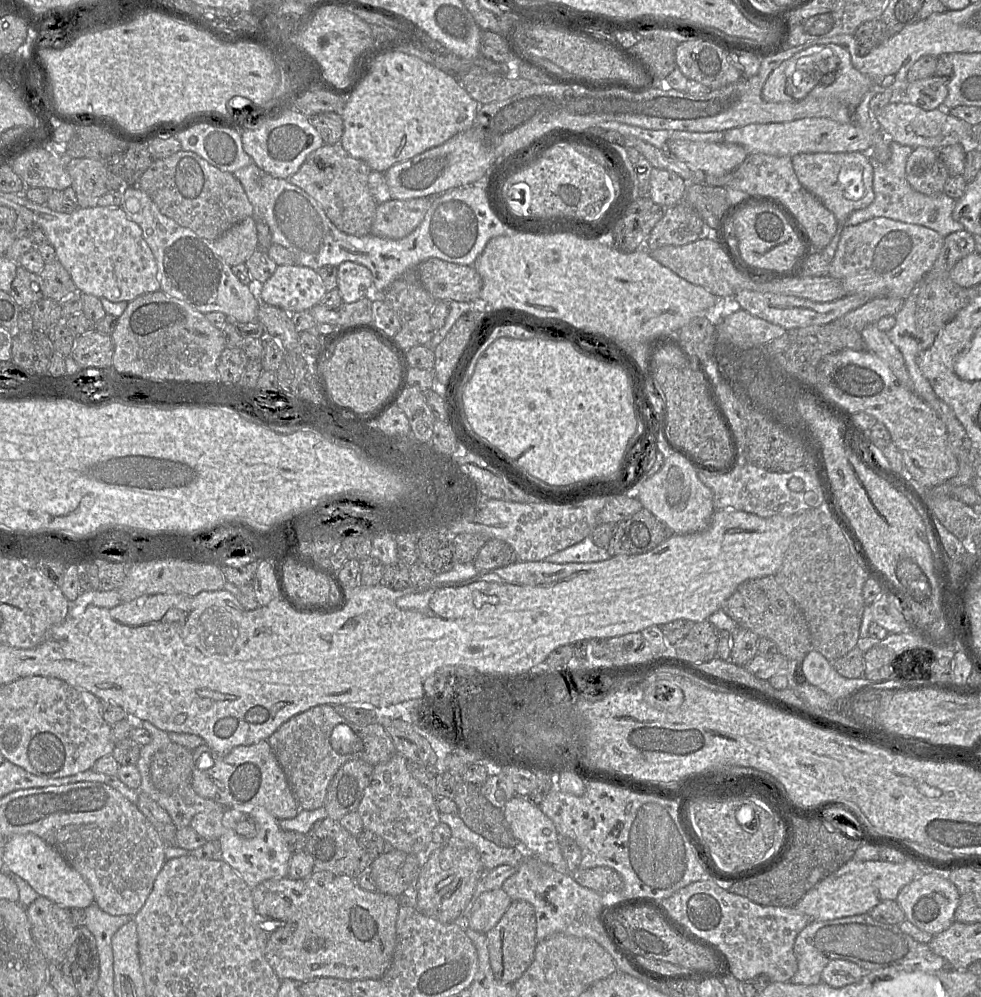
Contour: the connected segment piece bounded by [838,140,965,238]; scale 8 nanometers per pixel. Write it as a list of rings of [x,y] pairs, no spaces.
[[[890,141],[891,157],[887,162],[880,162],[871,154],[867,154],[873,167],[874,200],[867,207],[853,211],[845,221],[838,221],[838,229],[841,233],[845,227],[858,225],[875,217],[886,217],[893,220],[918,224],[931,228],[942,237],[964,230],[964,225],[953,218],[953,210],[956,200],[940,193],[938,195],[925,195],[914,190],[906,178],[906,163],[914,148]]]

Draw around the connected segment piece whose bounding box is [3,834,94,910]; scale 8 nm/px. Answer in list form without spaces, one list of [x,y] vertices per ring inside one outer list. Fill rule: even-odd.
[[[19,834],[7,839],[3,853],[4,870],[23,879],[39,896],[69,910],[86,909],[94,903],[94,893],[64,857],[42,838]]]

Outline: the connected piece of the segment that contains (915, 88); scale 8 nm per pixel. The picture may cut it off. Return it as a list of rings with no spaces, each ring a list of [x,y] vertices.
[[[934,75],[908,83],[906,88],[907,102],[924,110],[947,111],[943,106],[947,94],[947,82]]]

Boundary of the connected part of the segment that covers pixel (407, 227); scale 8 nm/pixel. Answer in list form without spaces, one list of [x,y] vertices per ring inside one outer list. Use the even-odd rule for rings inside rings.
[[[432,198],[391,199],[378,204],[370,234],[390,239],[406,237],[422,222]]]

